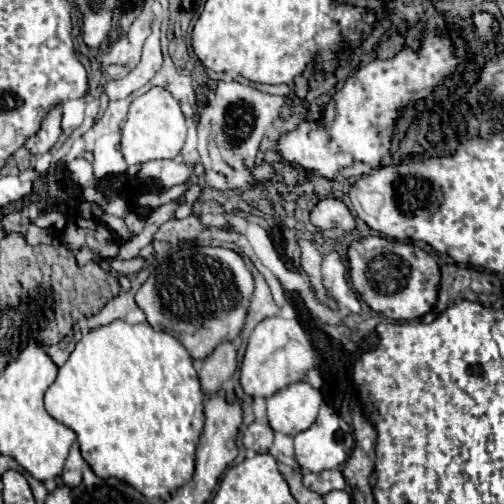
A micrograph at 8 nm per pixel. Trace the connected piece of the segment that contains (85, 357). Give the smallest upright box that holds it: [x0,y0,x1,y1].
[46,320,204,498]

